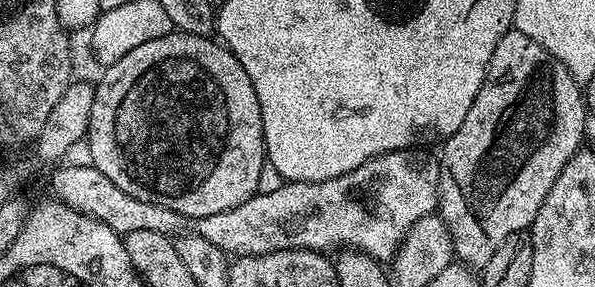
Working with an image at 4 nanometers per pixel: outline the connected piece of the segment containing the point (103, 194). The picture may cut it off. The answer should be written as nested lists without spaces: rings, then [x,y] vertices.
[[[408,149],[406,151],[390,151],[384,155],[365,161],[357,169],[345,173],[341,177],[333,177],[320,183],[284,182],[281,189],[268,195],[258,193],[246,199],[233,209],[225,209],[221,213],[213,213],[209,217],[190,219],[188,215],[177,213],[173,209],[165,209],[165,205],[153,205],[153,201],[141,201],[137,197],[129,197],[125,189],[113,185],[105,173],[101,173],[94,165],[87,167],[59,167],[51,175],[51,191],[58,202],[79,211],[83,215],[93,217],[118,235],[124,236],[137,229],[145,229],[152,233],[161,233],[168,237],[180,233],[190,233],[205,237],[205,241],[213,241],[217,249],[228,256],[242,257],[245,255],[264,255],[274,251],[322,251],[335,253],[340,249],[363,251],[369,257],[380,261],[394,260],[399,246],[405,241],[409,229],[421,221],[421,217],[432,214],[439,205],[439,160],[427,149]]]

